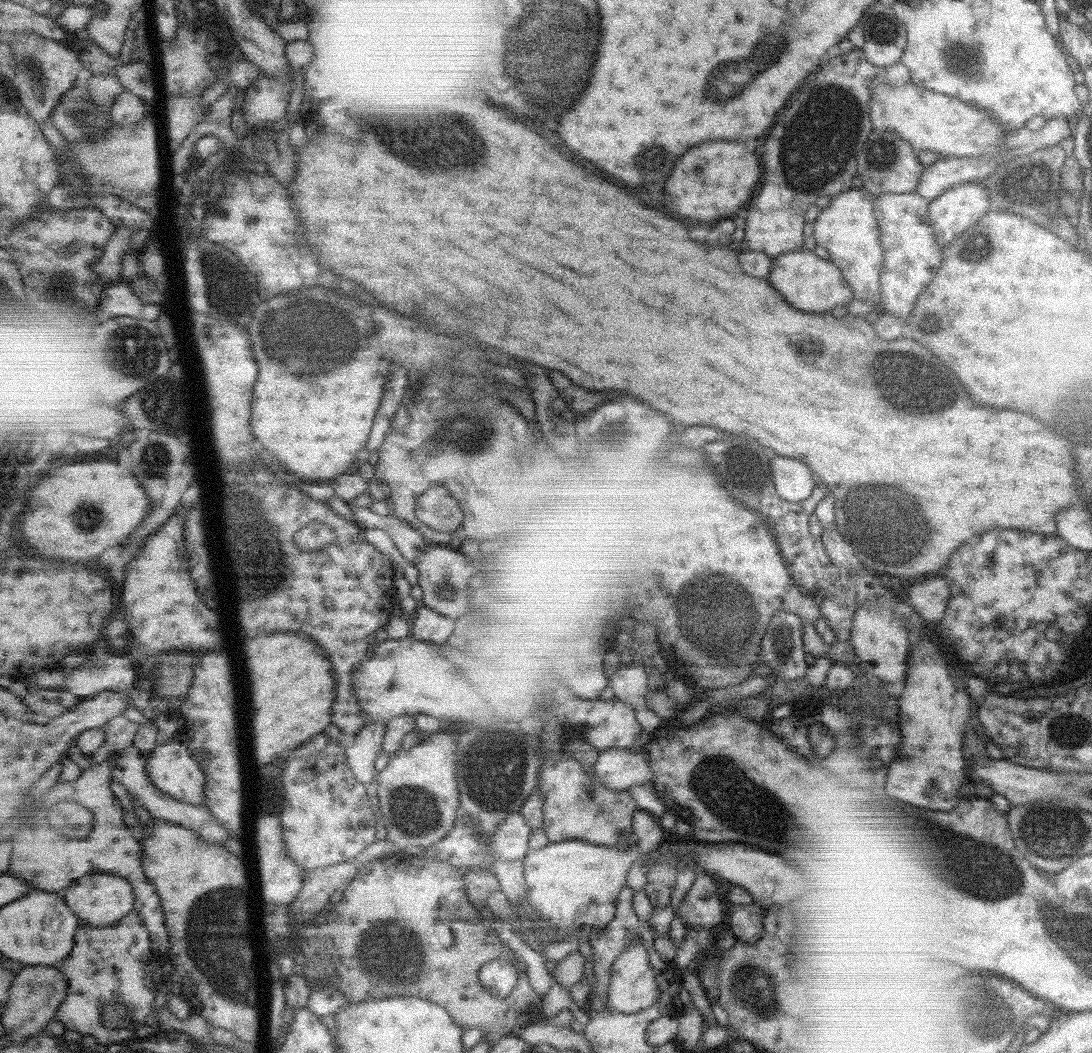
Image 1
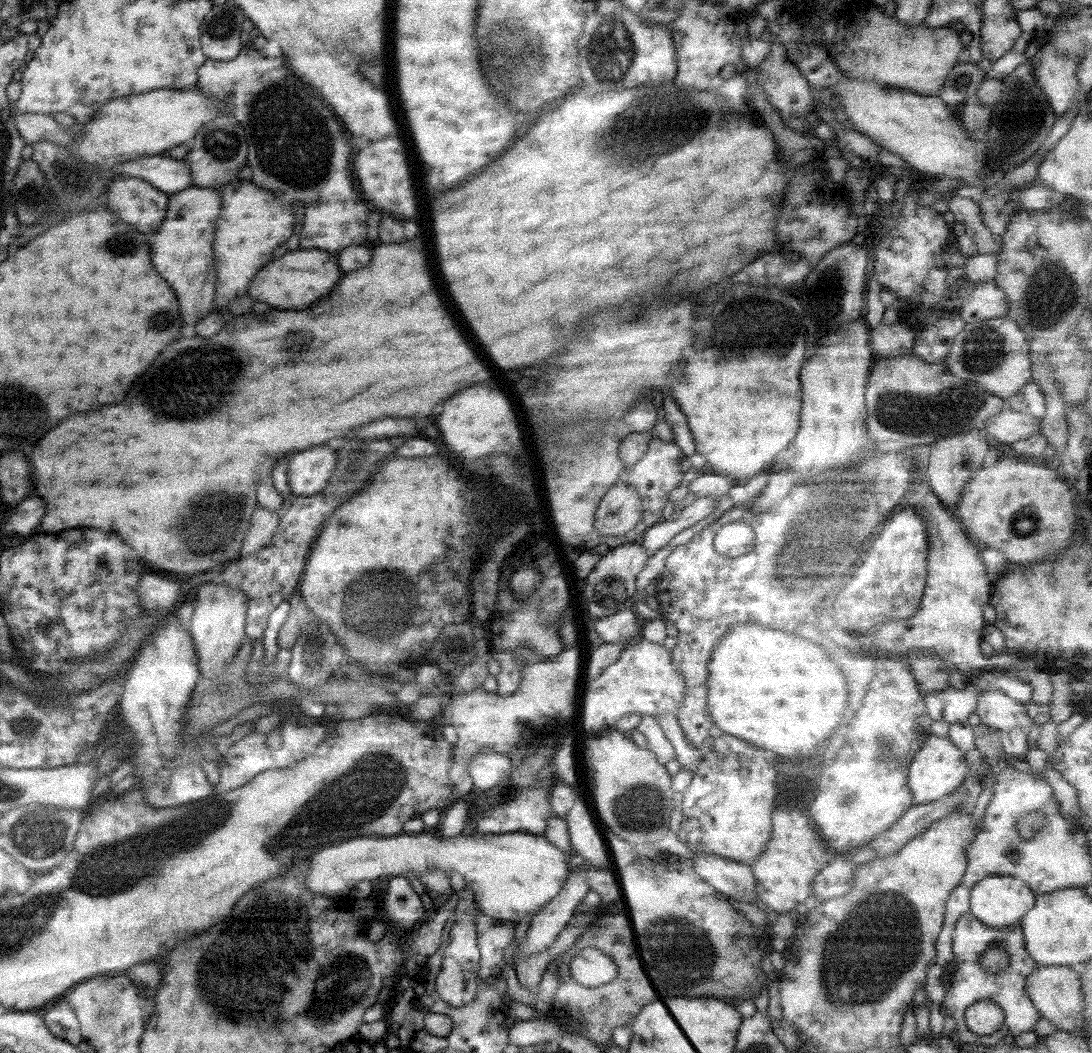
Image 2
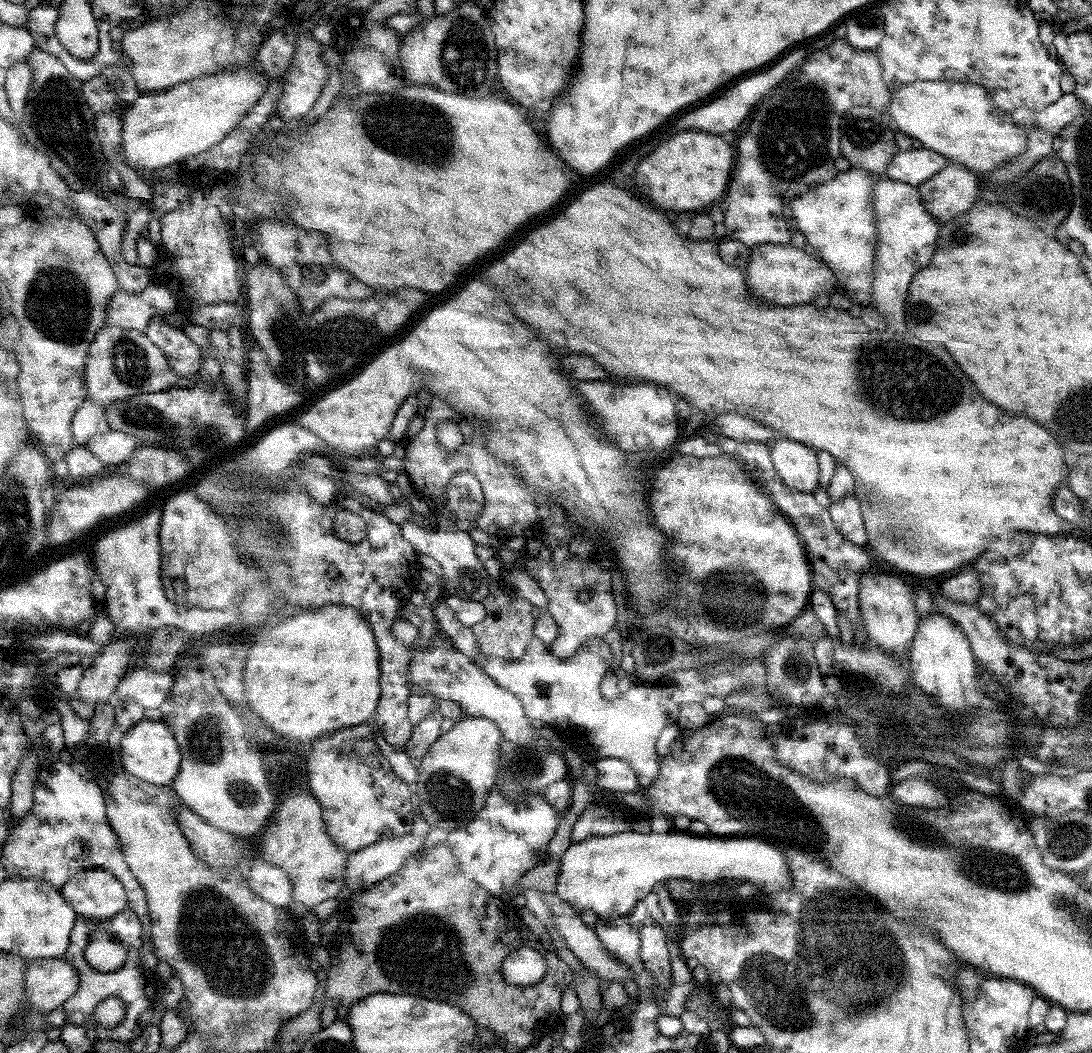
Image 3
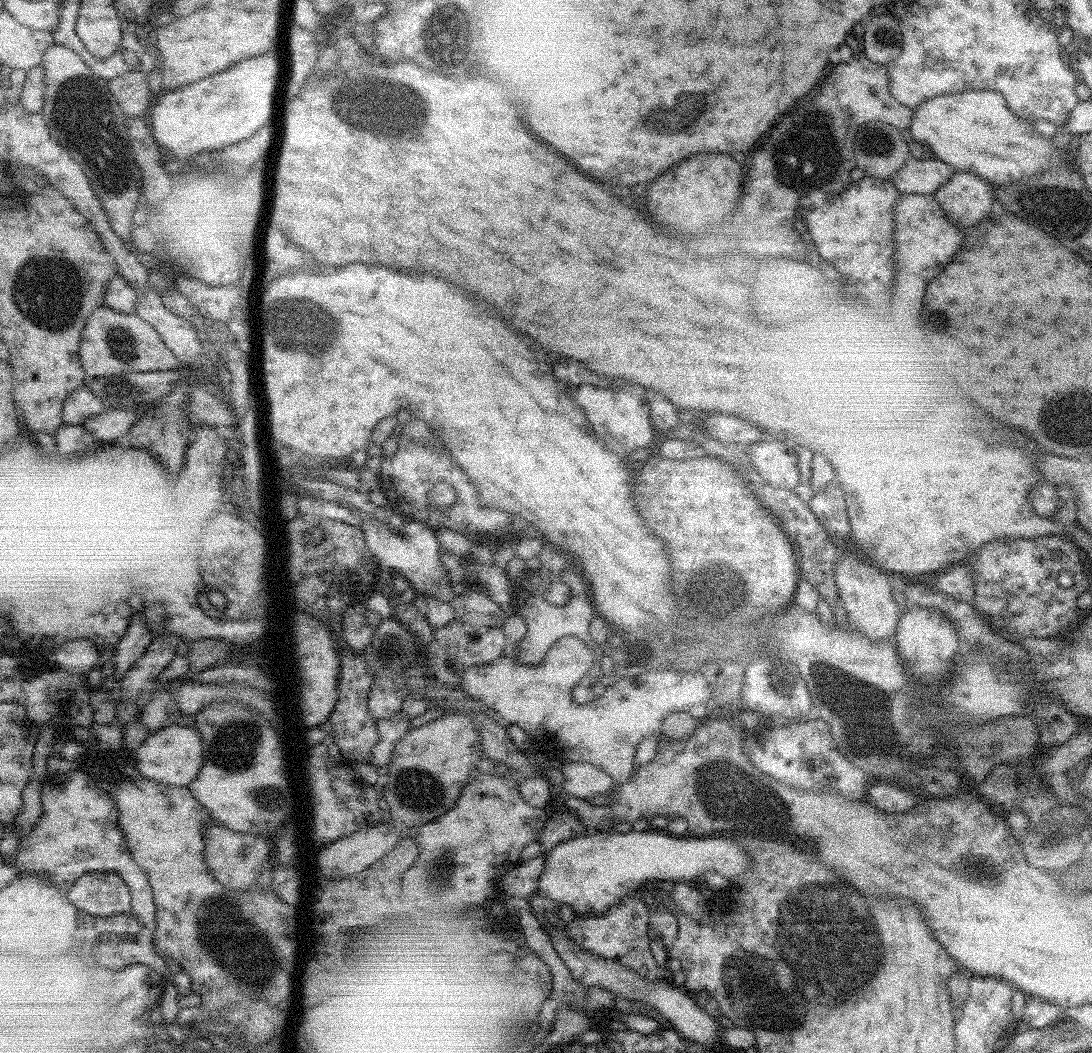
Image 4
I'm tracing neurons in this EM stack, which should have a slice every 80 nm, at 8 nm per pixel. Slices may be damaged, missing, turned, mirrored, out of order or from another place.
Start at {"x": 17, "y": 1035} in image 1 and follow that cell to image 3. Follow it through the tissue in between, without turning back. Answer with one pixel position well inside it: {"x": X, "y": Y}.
{"x": 51, "y": 983}

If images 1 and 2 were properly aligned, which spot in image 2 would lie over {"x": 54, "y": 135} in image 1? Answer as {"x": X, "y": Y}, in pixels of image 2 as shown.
{"x": 1049, "y": 138}

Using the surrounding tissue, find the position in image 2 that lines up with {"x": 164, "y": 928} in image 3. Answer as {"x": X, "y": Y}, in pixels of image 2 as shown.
{"x": 930, "y": 932}

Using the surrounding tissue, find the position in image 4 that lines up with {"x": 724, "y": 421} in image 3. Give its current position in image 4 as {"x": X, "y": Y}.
{"x": 705, "y": 425}

